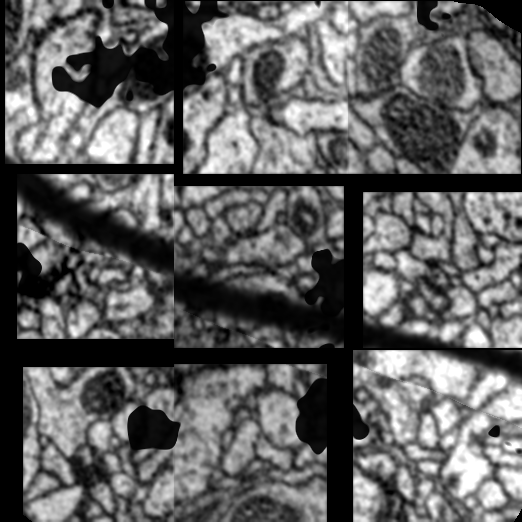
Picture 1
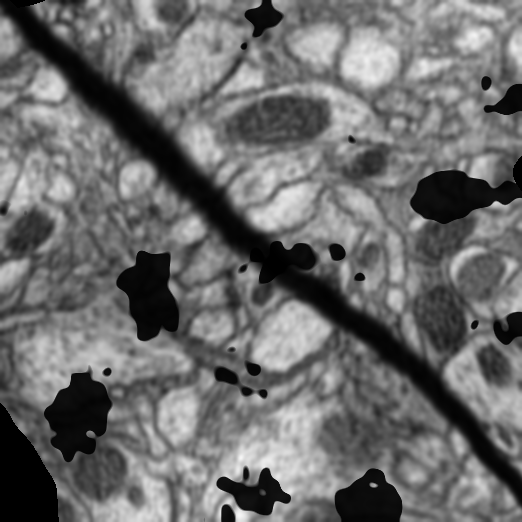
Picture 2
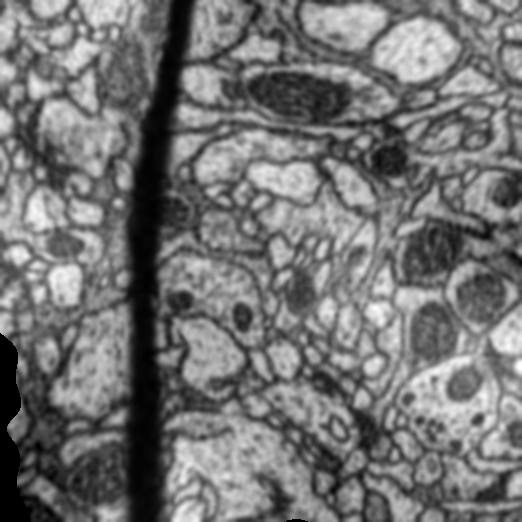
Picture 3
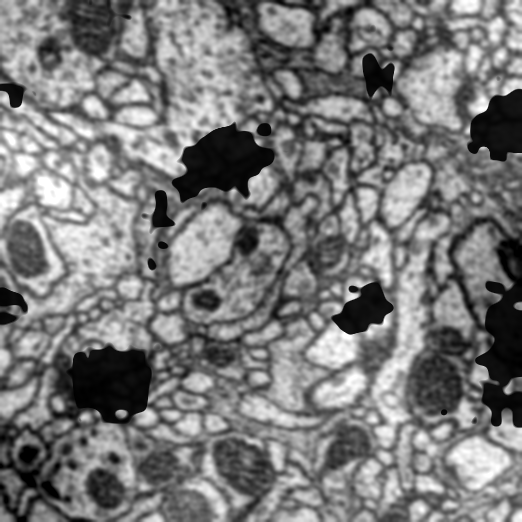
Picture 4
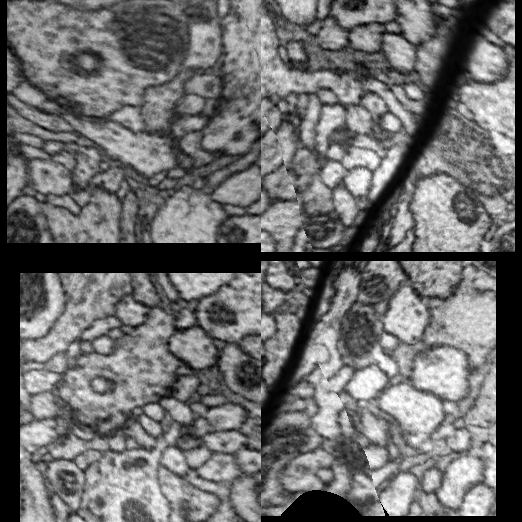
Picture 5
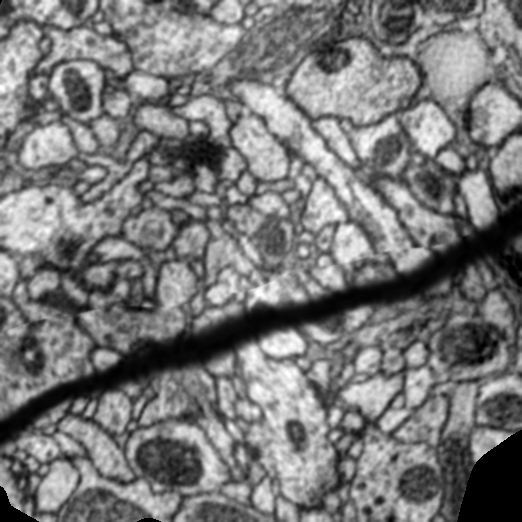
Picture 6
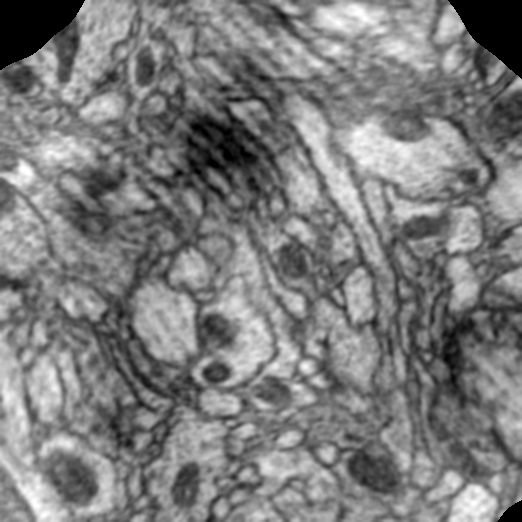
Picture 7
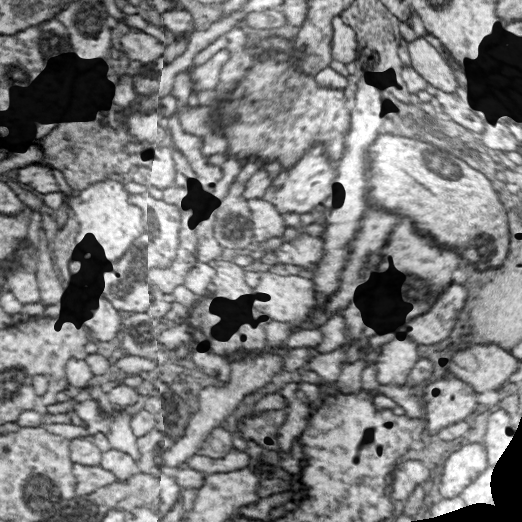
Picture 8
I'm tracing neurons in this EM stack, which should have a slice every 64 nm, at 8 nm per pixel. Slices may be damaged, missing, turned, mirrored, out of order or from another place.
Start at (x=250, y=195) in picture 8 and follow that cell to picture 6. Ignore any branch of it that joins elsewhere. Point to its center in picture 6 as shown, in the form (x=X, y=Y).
(x=247, y=183)

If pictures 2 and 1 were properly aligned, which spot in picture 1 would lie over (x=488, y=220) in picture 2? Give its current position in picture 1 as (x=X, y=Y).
(x=403, y=22)

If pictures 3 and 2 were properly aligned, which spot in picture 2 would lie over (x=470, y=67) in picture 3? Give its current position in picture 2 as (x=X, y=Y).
(x=415, y=56)

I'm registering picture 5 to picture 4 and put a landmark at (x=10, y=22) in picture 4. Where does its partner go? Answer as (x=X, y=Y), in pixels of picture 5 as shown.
(x=34, y=35)

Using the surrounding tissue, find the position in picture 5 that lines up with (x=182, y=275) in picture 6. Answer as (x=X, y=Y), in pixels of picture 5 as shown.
(x=254, y=191)

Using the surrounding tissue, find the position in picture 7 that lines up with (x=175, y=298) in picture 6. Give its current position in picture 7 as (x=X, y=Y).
(x=181, y=281)

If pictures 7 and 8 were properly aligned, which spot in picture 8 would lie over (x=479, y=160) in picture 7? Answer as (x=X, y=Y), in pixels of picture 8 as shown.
(x=504, y=241)

